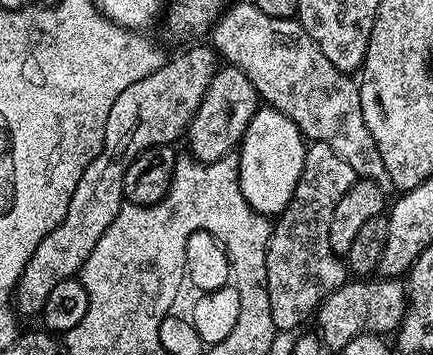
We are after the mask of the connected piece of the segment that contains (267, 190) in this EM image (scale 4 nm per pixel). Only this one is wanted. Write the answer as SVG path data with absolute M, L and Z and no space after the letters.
M272 106L258 107L237 152L240 190L254 212L262 216L280 215L302 173L306 147L301 132L282 112Z

